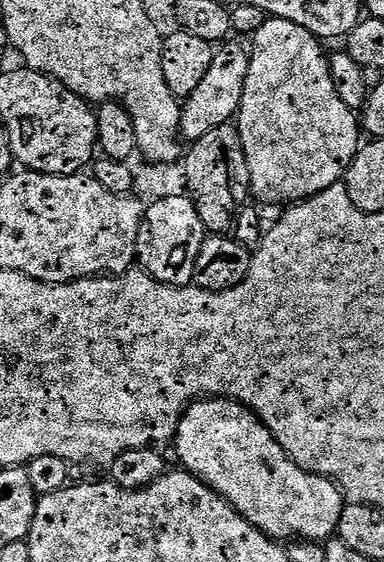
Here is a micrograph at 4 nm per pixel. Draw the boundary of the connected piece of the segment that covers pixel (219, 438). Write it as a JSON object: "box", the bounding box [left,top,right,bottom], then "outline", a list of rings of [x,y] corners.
{"box":[174,396,345,544],"outline":[[[210,396],[192,402],[179,421],[174,446],[182,469],[216,490],[270,538],[323,544],[336,537],[345,505],[343,491],[330,478],[302,470],[248,406]]]}

